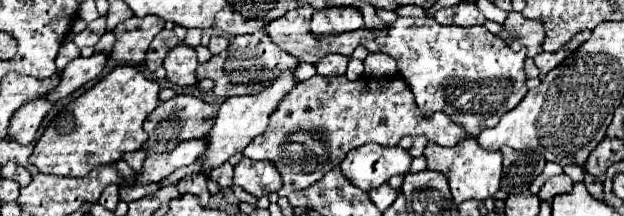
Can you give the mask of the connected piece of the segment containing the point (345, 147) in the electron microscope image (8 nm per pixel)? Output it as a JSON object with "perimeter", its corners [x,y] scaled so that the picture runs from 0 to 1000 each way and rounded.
{"perimeter":[[[503,347],[503,366],[478,384],[458,458],[452,458],[449,495],[433,532],[426,606],[391,690],[391,727],[436,745],[455,838],[446,912],[462,912],[471,884],[503,856],[522,792],[545,764],[561,690],[583,662],[631,681],[651,625],[679,625],[686,653],[715,681],[728,681],[734,653],[747,644],[740,588],[724,569],[715,532],[676,532],[654,384],[638,366],[638,347],[612,366],[583,347],[571,375],[561,375],[551,347]]]}

